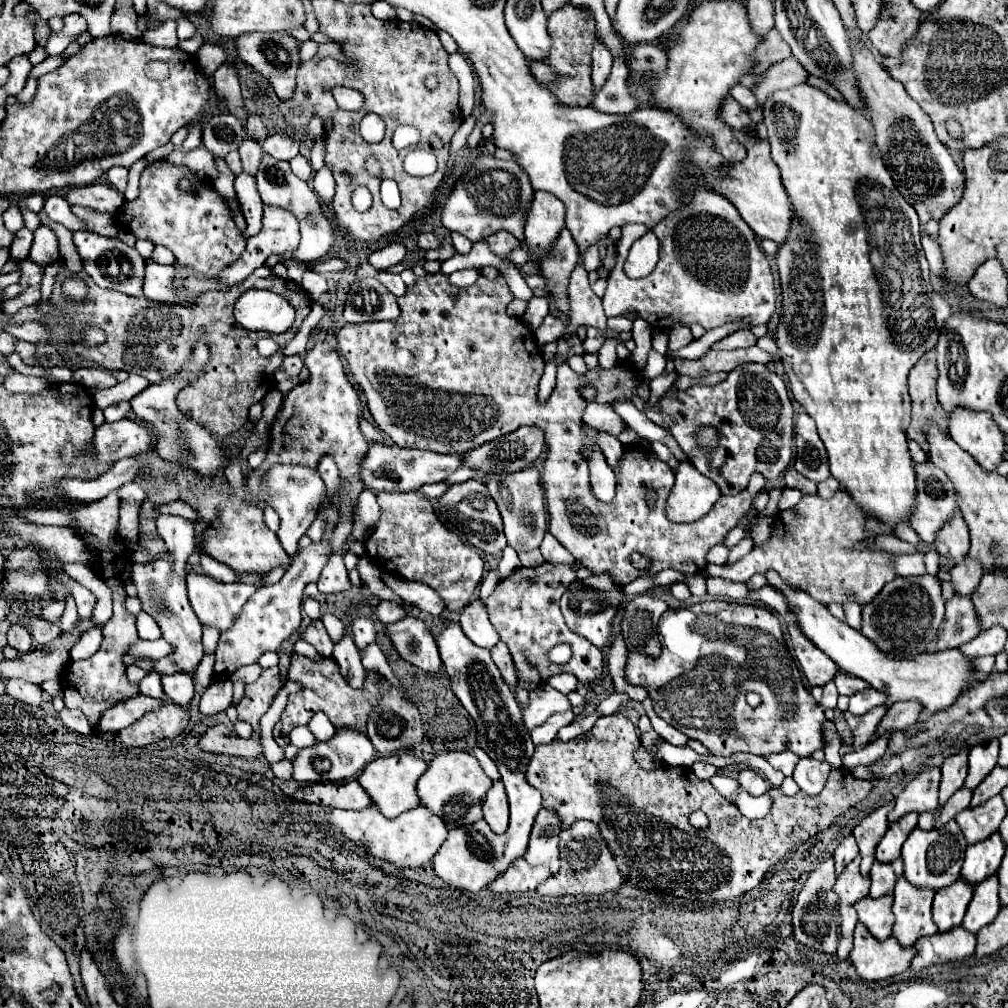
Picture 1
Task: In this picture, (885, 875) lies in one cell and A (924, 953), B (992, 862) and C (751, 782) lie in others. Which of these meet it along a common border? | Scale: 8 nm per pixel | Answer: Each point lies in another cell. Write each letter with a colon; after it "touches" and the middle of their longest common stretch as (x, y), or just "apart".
A: apart
B: apart
C: apart

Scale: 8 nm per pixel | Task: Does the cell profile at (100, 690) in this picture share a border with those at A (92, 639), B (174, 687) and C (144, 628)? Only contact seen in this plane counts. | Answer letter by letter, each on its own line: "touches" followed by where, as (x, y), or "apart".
A: touches (95, 652)
B: apart
C: touches (136, 628)

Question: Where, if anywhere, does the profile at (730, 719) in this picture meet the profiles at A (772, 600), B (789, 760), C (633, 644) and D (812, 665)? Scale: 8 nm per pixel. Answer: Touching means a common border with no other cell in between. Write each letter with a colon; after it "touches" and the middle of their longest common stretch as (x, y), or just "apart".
A: touches (763, 606)
B: touches (784, 751)
C: touches (658, 638)
D: touches (794, 657)

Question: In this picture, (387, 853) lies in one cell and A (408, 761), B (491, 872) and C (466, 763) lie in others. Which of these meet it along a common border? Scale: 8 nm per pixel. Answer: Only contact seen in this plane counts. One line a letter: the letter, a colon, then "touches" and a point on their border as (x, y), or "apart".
A: touches (393, 817)
B: touches (439, 846)
C: touches (435, 815)

